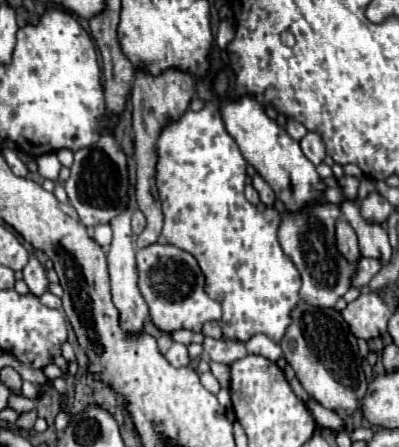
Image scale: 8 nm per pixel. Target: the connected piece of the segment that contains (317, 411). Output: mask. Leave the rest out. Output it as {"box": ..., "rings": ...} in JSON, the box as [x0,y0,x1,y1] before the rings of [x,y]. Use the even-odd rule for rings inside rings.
{"box":[306,399,346,431],"rings":[[[310,399],[310,401],[306,403],[306,407],[308,407],[308,411],[312,413],[312,417],[314,417],[314,421],[316,421],[318,425],[330,427],[330,429],[334,429],[334,431],[346,431],[346,423],[340,419],[338,413],[322,407],[322,405],[320,405],[318,401],[314,401],[314,399]]]}

